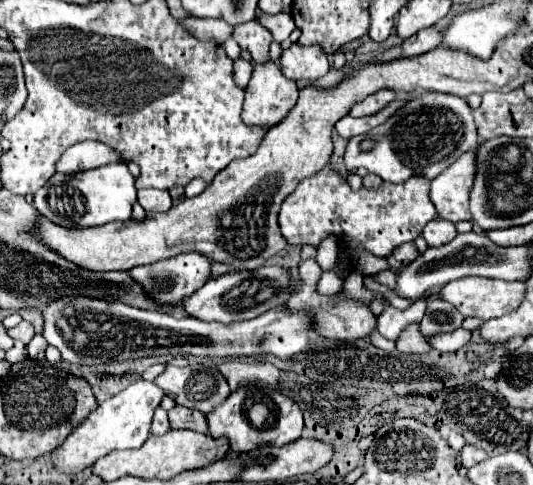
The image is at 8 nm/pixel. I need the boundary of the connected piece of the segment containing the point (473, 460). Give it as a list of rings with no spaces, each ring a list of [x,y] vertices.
[[[465,444],[465,448],[461,450],[461,464],[465,468],[471,468],[471,466],[475,466],[477,462],[481,462],[485,458],[487,458],[487,452],[481,450],[481,448],[475,448],[471,444]]]

